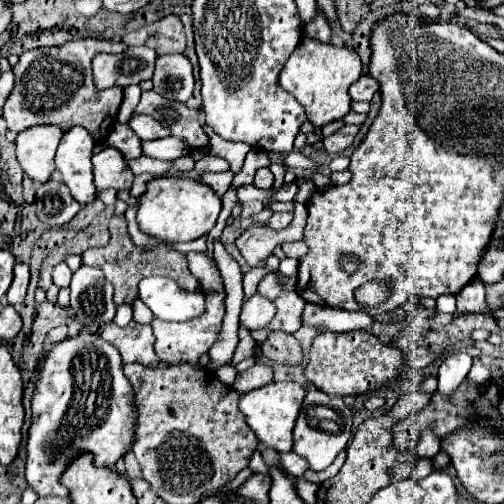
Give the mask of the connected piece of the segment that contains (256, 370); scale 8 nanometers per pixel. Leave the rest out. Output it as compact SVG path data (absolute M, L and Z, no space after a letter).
M255 363L253 367L249 367L247 371L241 371L241 373L237 373L237 379L235 379L235 383L231 385L237 393L249 393L251 389L259 389L259 387L263 387L263 385L267 385L267 383L271 383L273 381L273 371L271 371L271 367L269 365L259 365L259 363Z

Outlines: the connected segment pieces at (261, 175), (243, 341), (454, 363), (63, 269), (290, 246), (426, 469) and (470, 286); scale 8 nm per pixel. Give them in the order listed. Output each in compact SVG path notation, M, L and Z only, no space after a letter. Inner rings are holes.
M257 169L253 185L259 189L271 189L273 187L273 173L269 169Z
M241 325L241 327L239 327L239 343L237 343L237 349L235 349L235 355L233 355L231 363L237 365L239 361L251 357L251 355L253 355L253 349L255 349L255 341L253 341L251 333L247 331L247 327Z
M455 353L455 355L449 355L441 367L439 367L439 391L449 395L453 393L461 381L465 379L465 375L469 373L473 365L473 357L467 355L467 353Z
M63 261L63 263L59 263L59 265L55 265L55 269L53 269L53 283L61 289L61 287L69 287L69 283L71 283L71 269L67 267L67 263Z
M295 241L295 243L283 243L283 253L287 257L293 257L293 259L301 259L305 253L307 253L307 245L305 241Z
M417 459L415 467L413 467L413 473L411 473L411 479L413 479L413 481L421 481L421 479L427 477L431 471L433 471L431 459Z
M473 277L457 295L457 309L461 313L479 313L485 311L485 287L483 281Z

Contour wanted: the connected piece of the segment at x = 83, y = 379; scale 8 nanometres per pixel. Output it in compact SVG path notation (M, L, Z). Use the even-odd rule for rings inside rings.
M79 333L75 337L67 337L57 345L51 345L41 359L37 361L37 383L33 393L33 423L29 429L27 443L27 483L33 487L39 497L67 497L69 489L61 485L61 475L69 463L73 463L79 455L91 453L95 467L113 467L125 453L131 451L135 441L137 413L133 387L129 379L123 375L123 363L119 351L93 333Z

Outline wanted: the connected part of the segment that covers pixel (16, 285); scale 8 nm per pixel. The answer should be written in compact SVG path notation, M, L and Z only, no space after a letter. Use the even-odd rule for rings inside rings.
M17 263L15 265L15 277L13 283L7 291L7 301L15 307L19 307L25 301L27 295L27 285L29 285L29 265L25 263Z

